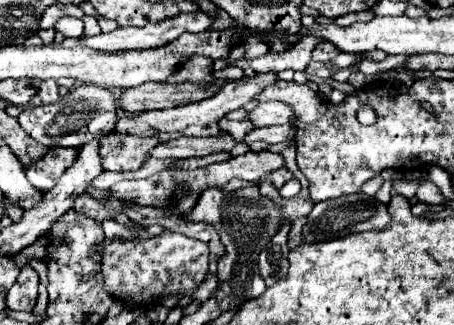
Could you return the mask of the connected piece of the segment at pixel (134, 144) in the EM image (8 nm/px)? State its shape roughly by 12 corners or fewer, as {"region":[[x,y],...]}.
{"region":[[101,138],[105,170],[139,170],[155,138]]}

